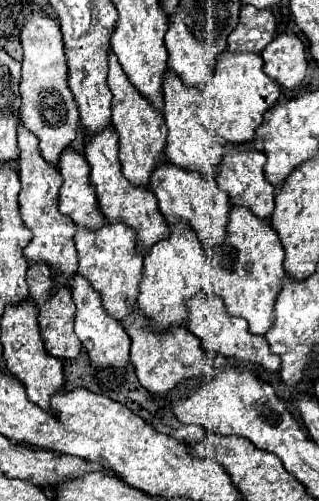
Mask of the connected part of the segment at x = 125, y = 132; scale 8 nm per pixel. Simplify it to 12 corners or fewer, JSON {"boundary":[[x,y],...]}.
{"boundary":[[110,51],[112,125],[124,177],[148,187],[166,123]]}

